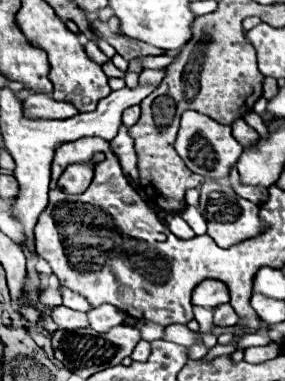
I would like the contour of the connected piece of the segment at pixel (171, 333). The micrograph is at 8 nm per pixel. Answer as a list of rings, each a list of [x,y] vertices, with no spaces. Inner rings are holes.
[[[172,323],[172,325],[164,327],[164,339],[174,341],[178,345],[192,347],[194,343],[202,341],[202,333],[200,331],[190,331],[186,325],[180,325],[180,323]]]

